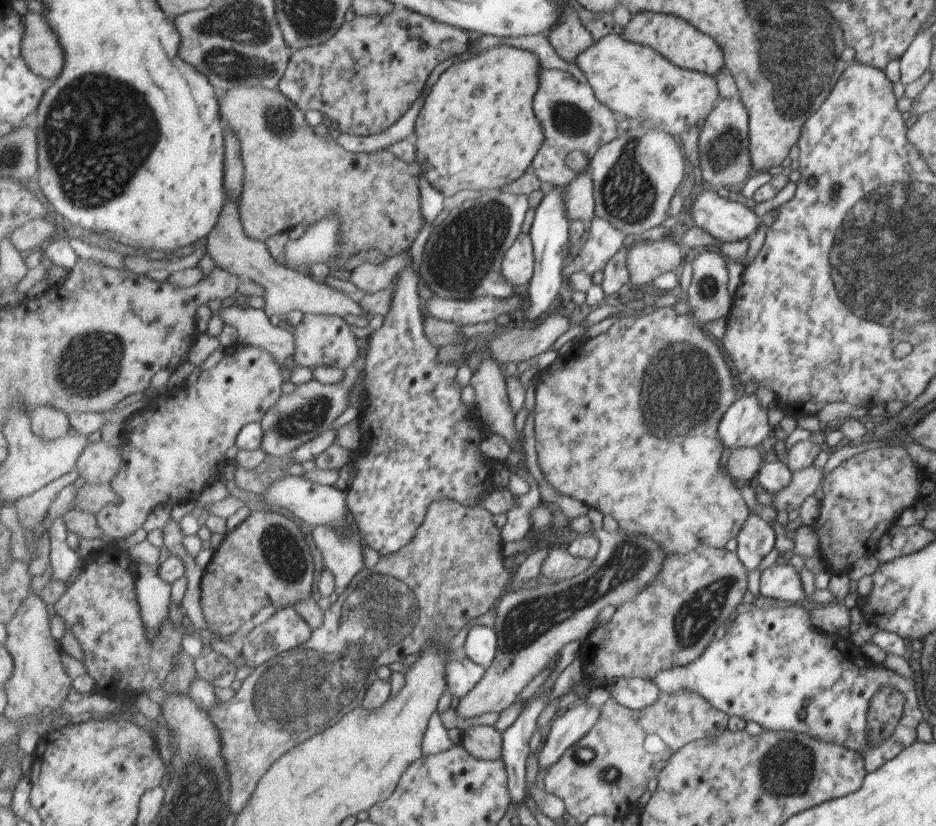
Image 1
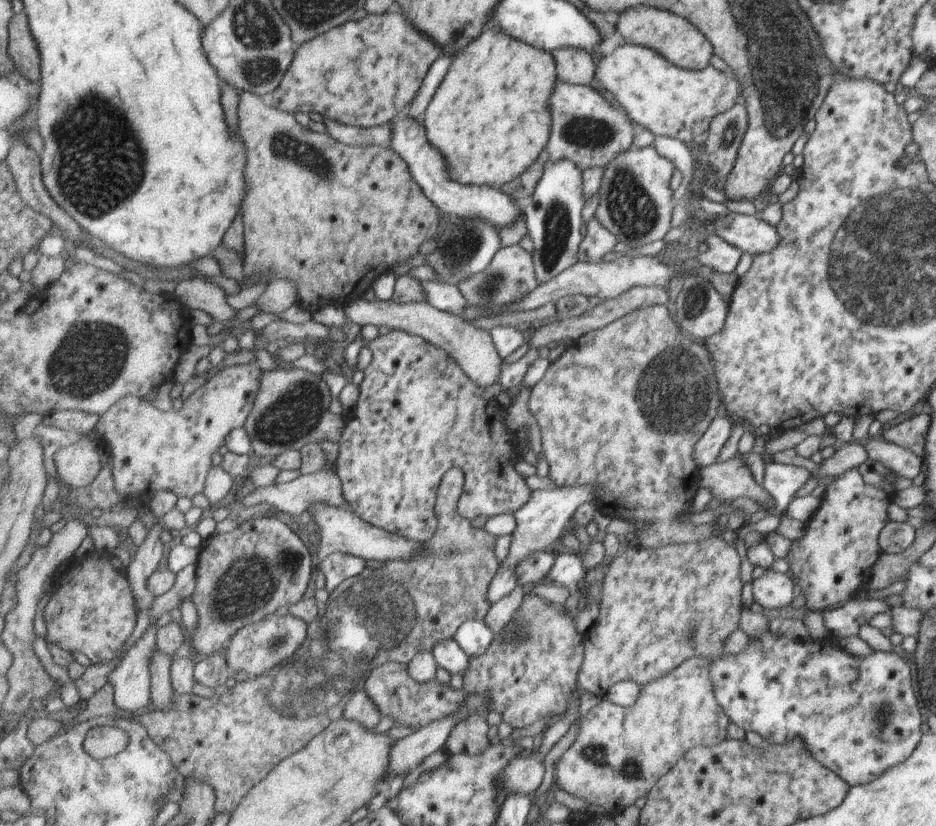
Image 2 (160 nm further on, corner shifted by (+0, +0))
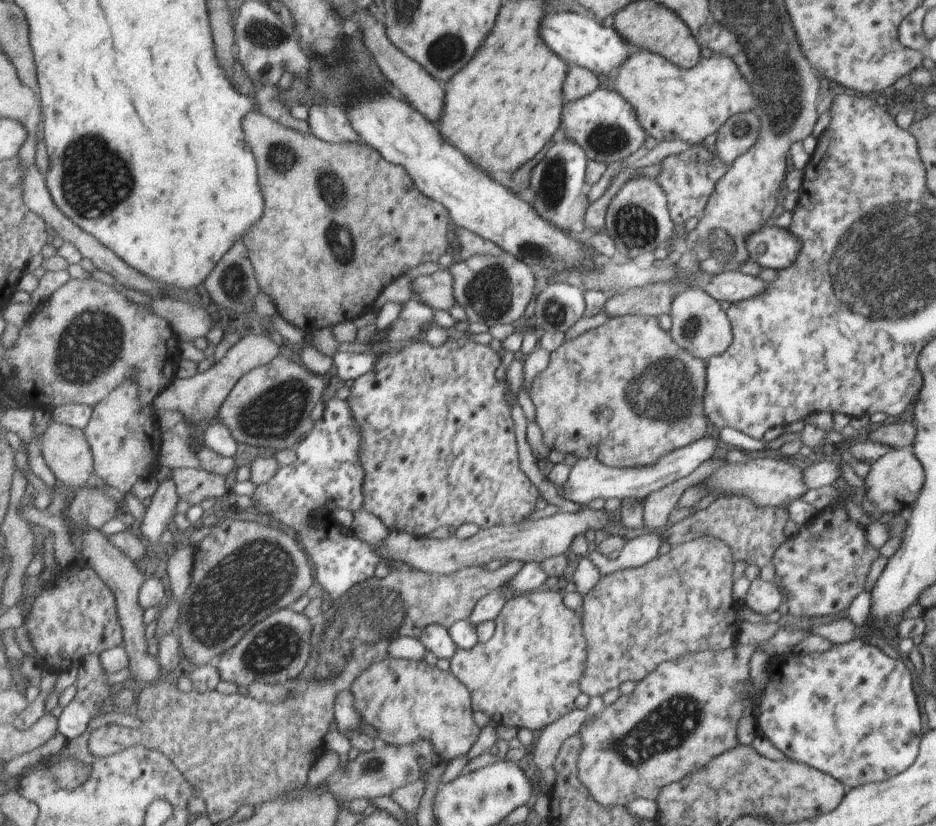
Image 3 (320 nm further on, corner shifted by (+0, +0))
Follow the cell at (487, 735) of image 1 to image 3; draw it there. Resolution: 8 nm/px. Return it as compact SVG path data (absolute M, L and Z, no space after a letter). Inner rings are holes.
M395 653L382 661L373 663L352 682L355 706L360 711L365 723L372 725L378 732L378 742L391 745L412 745L422 739L434 744L441 760L449 761L467 754L477 742L481 728L473 720L471 694L463 682L459 682L450 671L425 661L405 659Z

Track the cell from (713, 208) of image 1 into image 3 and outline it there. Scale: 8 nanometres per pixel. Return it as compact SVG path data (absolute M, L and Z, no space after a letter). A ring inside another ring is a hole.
M771 225L746 237L748 256L762 268L781 271L797 260L802 244L791 230Z

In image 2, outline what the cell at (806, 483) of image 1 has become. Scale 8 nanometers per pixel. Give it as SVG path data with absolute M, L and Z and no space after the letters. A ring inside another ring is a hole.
M848 442L843 444L839 450L835 450L835 453L829 458L825 460L817 459L815 472L810 476L827 477L839 475L841 472L851 470L851 468L858 468L860 464L865 463L867 458L867 452L859 442Z

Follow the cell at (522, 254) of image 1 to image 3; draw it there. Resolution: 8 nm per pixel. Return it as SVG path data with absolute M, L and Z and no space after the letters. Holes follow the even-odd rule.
M503 251L499 256L477 255L461 262L454 262L449 269L454 276L454 289L459 305L464 306L467 311L469 322L480 322L487 327L497 326L497 324L517 323L519 318L525 314L527 306L531 304L531 292L536 286L533 271L526 262L511 256L511 253Z

